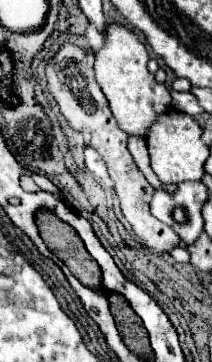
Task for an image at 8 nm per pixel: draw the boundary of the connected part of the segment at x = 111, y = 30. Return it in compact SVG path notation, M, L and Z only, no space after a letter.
M107 19L103 47L95 53L95 75L101 85L109 107L123 131L129 135L147 135L147 127L155 121L159 111L165 111L171 105L171 91L165 83L157 83L155 75L147 69L149 51L147 45L123 23Z

